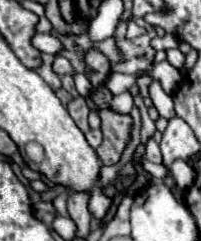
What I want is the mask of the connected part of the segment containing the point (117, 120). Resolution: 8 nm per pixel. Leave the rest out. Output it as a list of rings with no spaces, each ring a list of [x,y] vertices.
[[[102,109],[98,113],[102,119],[104,141],[96,149],[96,153],[104,165],[114,165],[120,159],[120,155],[130,139],[130,117],[118,115],[110,109]]]

